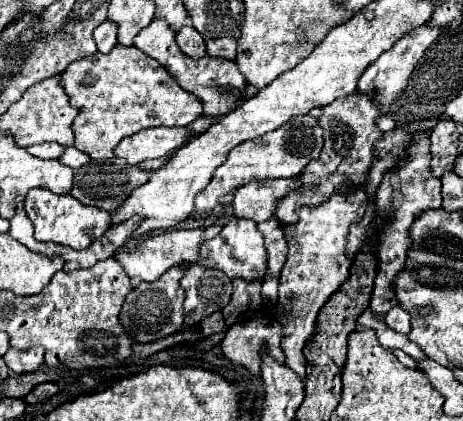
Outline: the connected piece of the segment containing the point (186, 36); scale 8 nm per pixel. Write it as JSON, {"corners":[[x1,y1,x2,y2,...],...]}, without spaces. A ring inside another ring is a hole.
{"corners":[[184,26,184,28,176,34,176,42,178,42,180,50,182,50,184,54,188,54,190,58,202,58,202,56,206,56,204,38,202,38,200,32,196,32,196,28,192,28,192,26]]}

